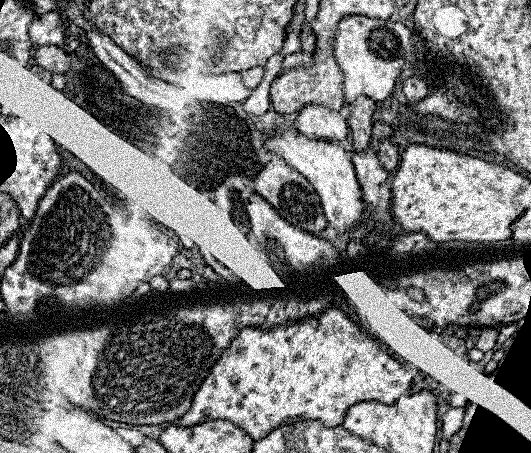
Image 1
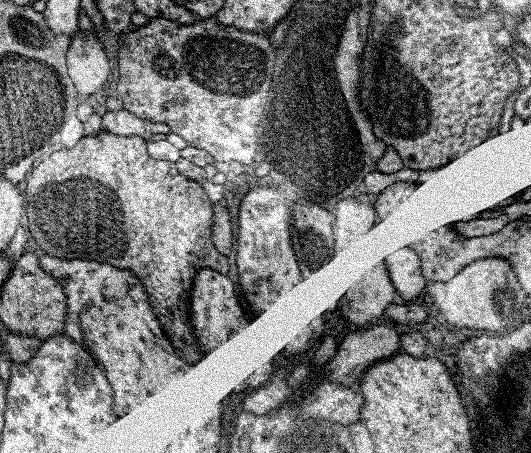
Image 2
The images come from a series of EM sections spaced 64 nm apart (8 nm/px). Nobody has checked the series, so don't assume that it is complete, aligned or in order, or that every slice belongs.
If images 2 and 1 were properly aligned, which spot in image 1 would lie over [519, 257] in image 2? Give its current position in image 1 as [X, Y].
[355, 7]

